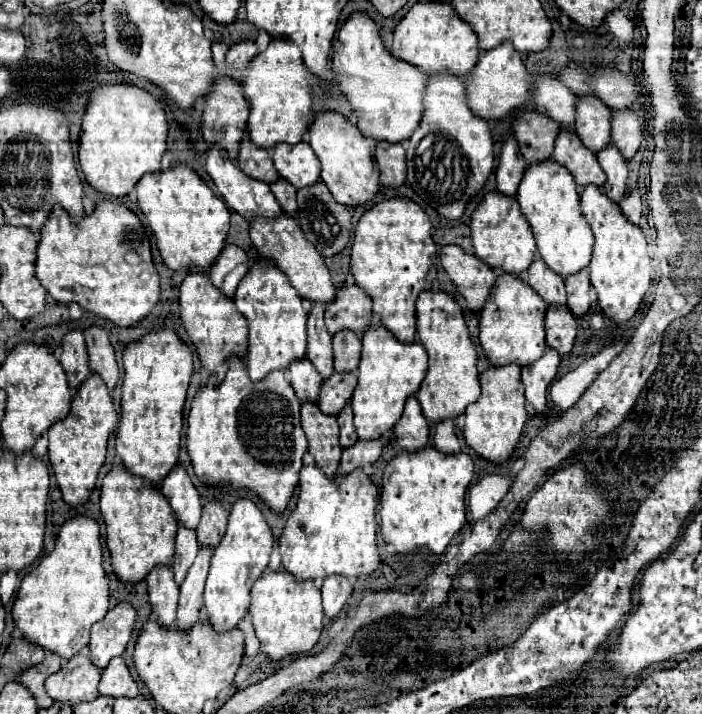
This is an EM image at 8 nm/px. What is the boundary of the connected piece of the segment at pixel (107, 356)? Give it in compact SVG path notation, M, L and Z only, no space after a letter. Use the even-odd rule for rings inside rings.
M92 326L84 330L86 346L88 346L88 360L90 360L90 370L98 374L104 384L112 390L118 384L118 364L114 356L114 348L108 340L108 334L100 326Z

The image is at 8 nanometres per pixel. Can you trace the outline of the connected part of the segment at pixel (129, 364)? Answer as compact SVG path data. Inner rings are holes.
M172 330L150 332L140 342L128 344L124 350L122 412L120 412L120 428L116 434L116 452L122 458L122 464L128 468L128 472L152 484L154 488L160 488L160 482L178 464L182 410L184 410L190 376L192 376L192 352L184 342L180 342L180 338Z

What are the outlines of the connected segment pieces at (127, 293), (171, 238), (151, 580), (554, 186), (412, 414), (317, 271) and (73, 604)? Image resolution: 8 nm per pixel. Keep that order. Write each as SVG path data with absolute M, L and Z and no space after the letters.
M116 200L100 202L96 210L90 216L84 216L78 224L74 224L62 208L54 208L40 234L36 276L56 302L66 306L76 302L82 310L92 312L98 318L110 320L114 326L126 326L126 328L140 324L150 314L160 296L158 274L152 264L150 240L146 236L146 230L140 218Z
M178 164L172 170L144 176L136 184L136 196L138 208L146 216L148 228L156 238L160 256L170 270L208 270L214 264L228 236L230 210L218 196L212 194L212 190L200 180L194 170Z
M156 566L146 578L146 584L154 620L170 628L176 620L176 606L178 606L178 586L174 582L170 566Z
M546 160L542 164L528 166L516 200L520 204L522 216L528 220L530 230L538 244L538 254L560 278L568 278L590 264L594 236L580 212L580 196L574 178L556 160Z
M414 396L408 398L404 414L398 420L398 424L394 426L394 434L396 434L400 450L416 452L416 450L422 450L422 448L428 446L428 440L430 440L428 422L422 416L420 404Z
M282 214L276 220L264 220L264 218L252 220L250 238L262 258L274 262L282 272L286 272L290 286L294 286L298 290L298 296L302 300L308 300L312 304L318 302L324 308L328 308L328 304L336 298L336 288L330 280L328 268L326 268L322 256L316 252L316 248L312 248L312 244L304 238L298 220L290 218L288 214Z
M74 516L62 524L56 546L22 580L12 618L22 636L46 652L70 660L90 642L90 628L108 612L108 578L102 566L100 526L92 518Z

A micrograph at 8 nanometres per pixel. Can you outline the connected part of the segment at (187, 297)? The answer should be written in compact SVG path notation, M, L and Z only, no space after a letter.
M206 272L188 274L180 286L180 318L190 336L192 346L200 358L202 368L216 376L216 384L220 384L228 372L228 360L232 356L244 360L248 348L248 326L244 316L236 310L234 300L226 298L222 290L214 288L210 276Z

